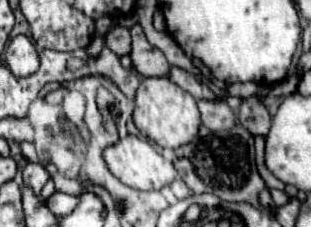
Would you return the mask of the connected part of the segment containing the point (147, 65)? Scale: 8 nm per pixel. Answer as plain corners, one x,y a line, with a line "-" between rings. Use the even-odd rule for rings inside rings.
140,24
132,26
132,62
134,68
142,74
142,76
168,76
170,72
170,64
166,60
166,56
154,48
146,36

